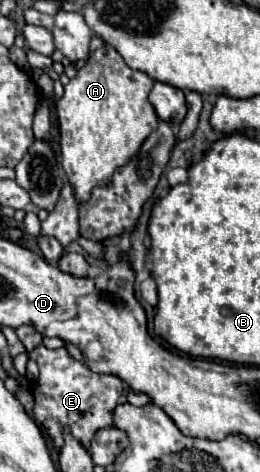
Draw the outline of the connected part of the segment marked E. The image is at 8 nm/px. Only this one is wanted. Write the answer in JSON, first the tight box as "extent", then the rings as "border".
{"extent":[29,345,123,449],"border":[[[41,345],[33,349],[29,357],[37,361],[39,373],[41,373],[35,385],[35,393],[33,393],[35,421],[47,427],[57,449],[63,445],[61,431],[67,425],[71,427],[73,437],[79,439],[83,447],[89,447],[89,441],[97,429],[113,425],[113,409],[123,391],[123,381],[117,375],[105,375],[105,373],[91,371],[85,363],[71,359],[65,347],[57,351],[49,351],[47,347]]]}

